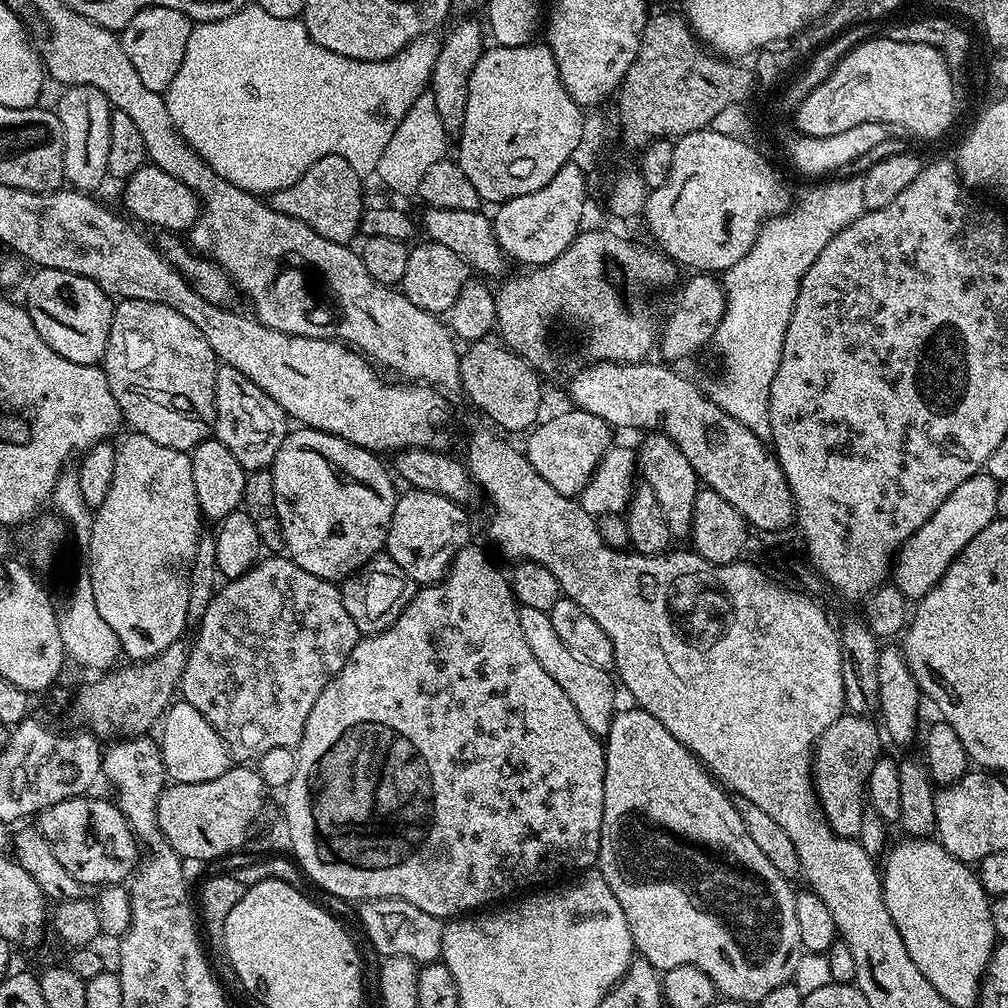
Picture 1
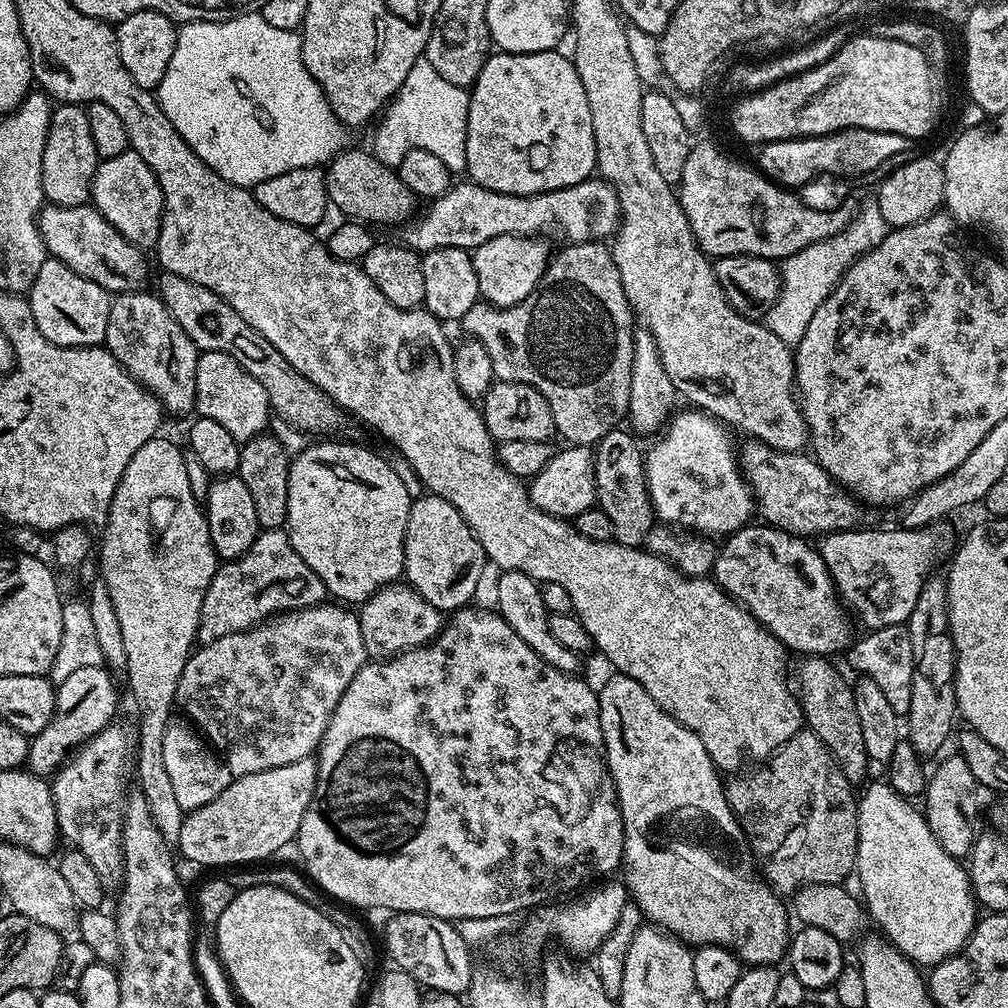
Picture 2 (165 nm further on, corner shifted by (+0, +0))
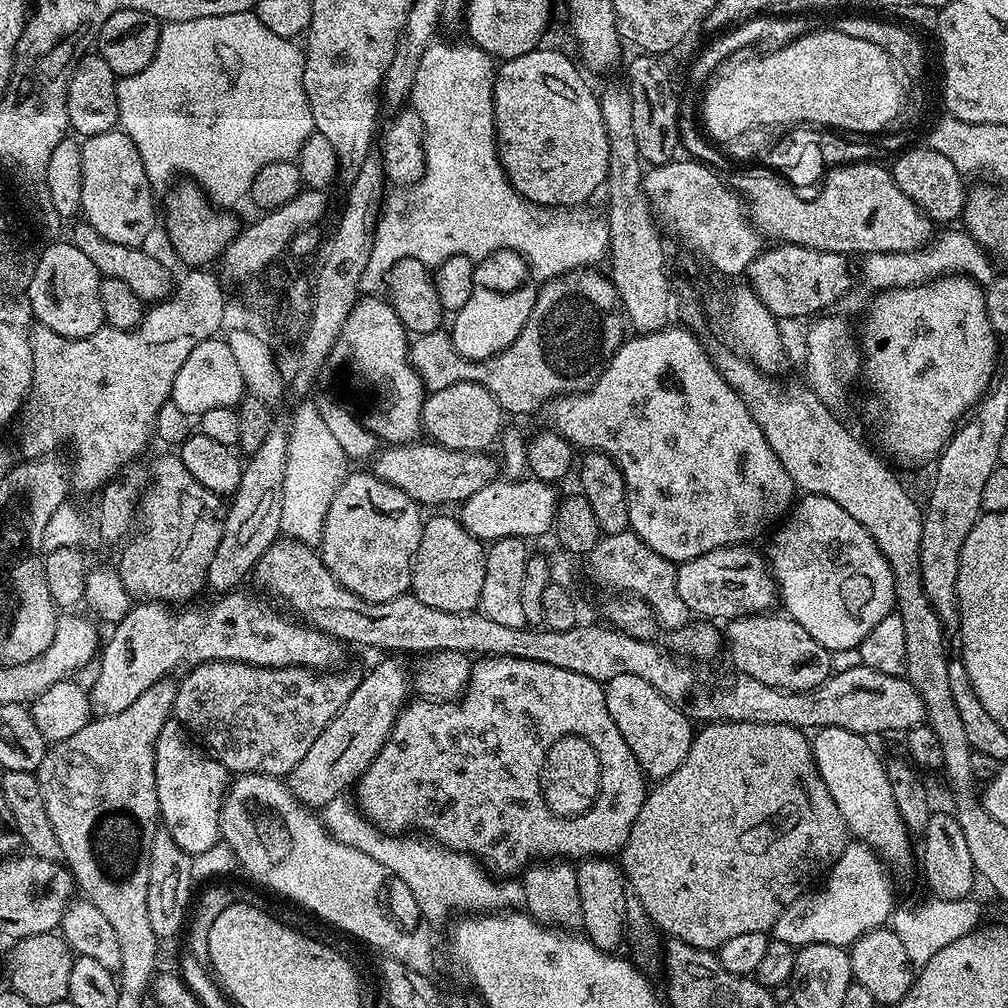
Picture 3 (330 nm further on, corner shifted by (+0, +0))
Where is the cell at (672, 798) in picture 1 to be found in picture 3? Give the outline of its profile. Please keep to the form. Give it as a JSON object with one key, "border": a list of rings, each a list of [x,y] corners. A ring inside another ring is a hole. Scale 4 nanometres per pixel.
{"border":[[[622,674],[619,678],[607,681],[604,697],[610,710],[610,718],[614,718],[614,726],[618,726],[622,738],[626,738],[626,746],[630,746],[634,758],[638,758],[638,766],[644,771],[645,777],[652,779],[653,776],[653,781],[659,782],[664,777],[674,774],[674,770],[678,770],[678,766],[686,762],[686,754],[690,754],[694,735],[693,721],[689,720],[679,708],[675,708],[659,690],[650,686],[650,682],[634,678],[634,674]]]}

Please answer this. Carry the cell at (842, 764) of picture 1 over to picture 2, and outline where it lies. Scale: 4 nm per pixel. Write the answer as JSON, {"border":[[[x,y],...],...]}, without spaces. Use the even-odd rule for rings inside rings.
{"border":[[[801,730],[794,733],[782,747],[777,748],[768,757],[766,767],[768,767],[768,772],[764,769],[764,766],[756,766],[753,767],[756,768],[753,772],[745,771],[743,774],[733,775],[726,784],[728,801],[740,822],[740,827],[744,830],[744,835],[748,837],[748,846],[752,849],[753,857],[758,861],[758,868],[764,879],[780,894],[785,894],[784,892],[794,894],[807,884],[844,884],[847,881],[847,876],[851,877],[853,875],[856,866],[856,851],[858,850],[858,814],[856,813],[858,796],[854,791],[854,785],[844,777],[842,770],[826,750],[826,746],[811,730]]]}

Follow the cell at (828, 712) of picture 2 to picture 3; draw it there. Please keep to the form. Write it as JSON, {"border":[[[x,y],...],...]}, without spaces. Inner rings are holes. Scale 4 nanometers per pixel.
{"border":[[[761,614],[758,616],[740,616],[737,620],[729,620],[726,624],[726,656],[732,659],[732,664],[737,673],[754,678],[758,682],[766,682],[766,686],[774,686],[791,692],[809,692],[818,686],[822,686],[833,675],[832,653],[824,648],[798,622],[794,622],[791,616],[779,614]]]}

